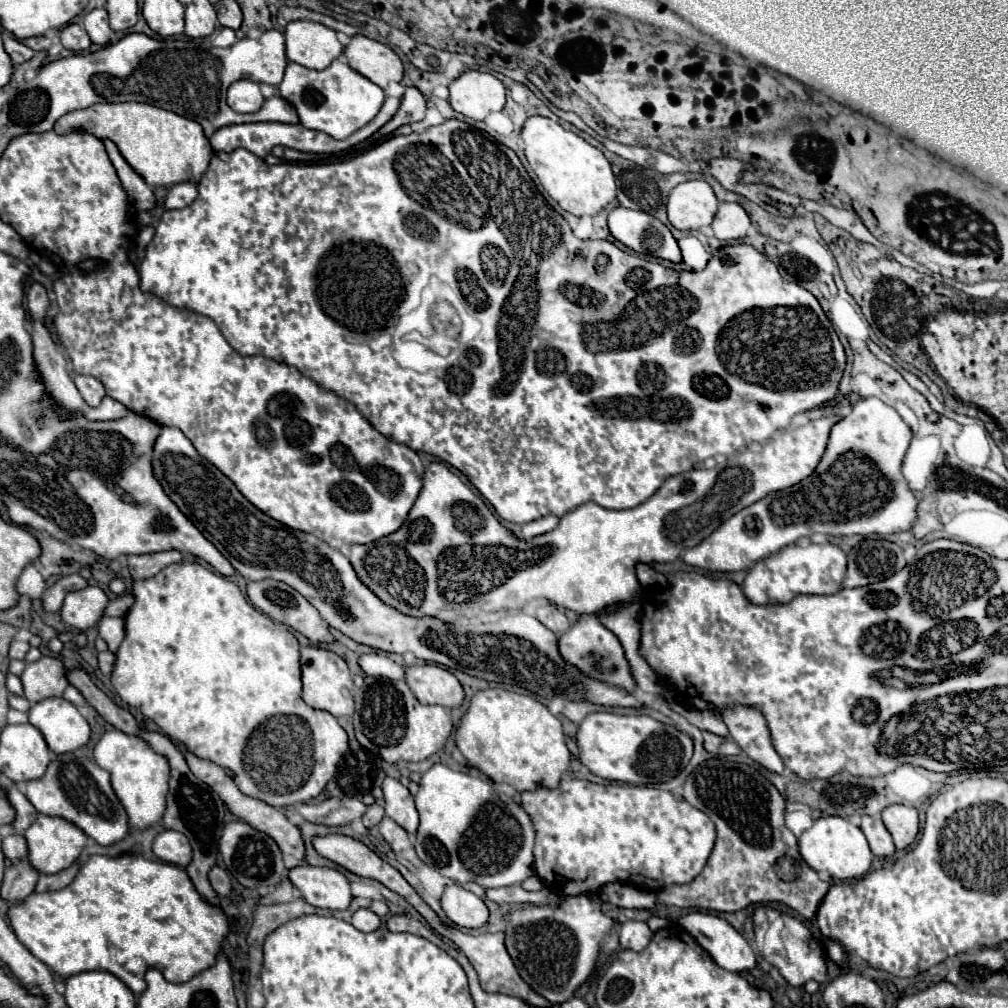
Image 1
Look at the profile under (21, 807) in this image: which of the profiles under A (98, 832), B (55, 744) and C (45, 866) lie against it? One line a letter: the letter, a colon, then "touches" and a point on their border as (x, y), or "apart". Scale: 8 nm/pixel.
A: touches (31, 803)
B: apart
C: touches (32, 823)

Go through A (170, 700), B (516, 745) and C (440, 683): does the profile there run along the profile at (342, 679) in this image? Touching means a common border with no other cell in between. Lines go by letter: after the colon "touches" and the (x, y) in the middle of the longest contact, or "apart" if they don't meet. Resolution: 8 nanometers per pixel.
A: touches (301, 688)
B: apart
C: apart

